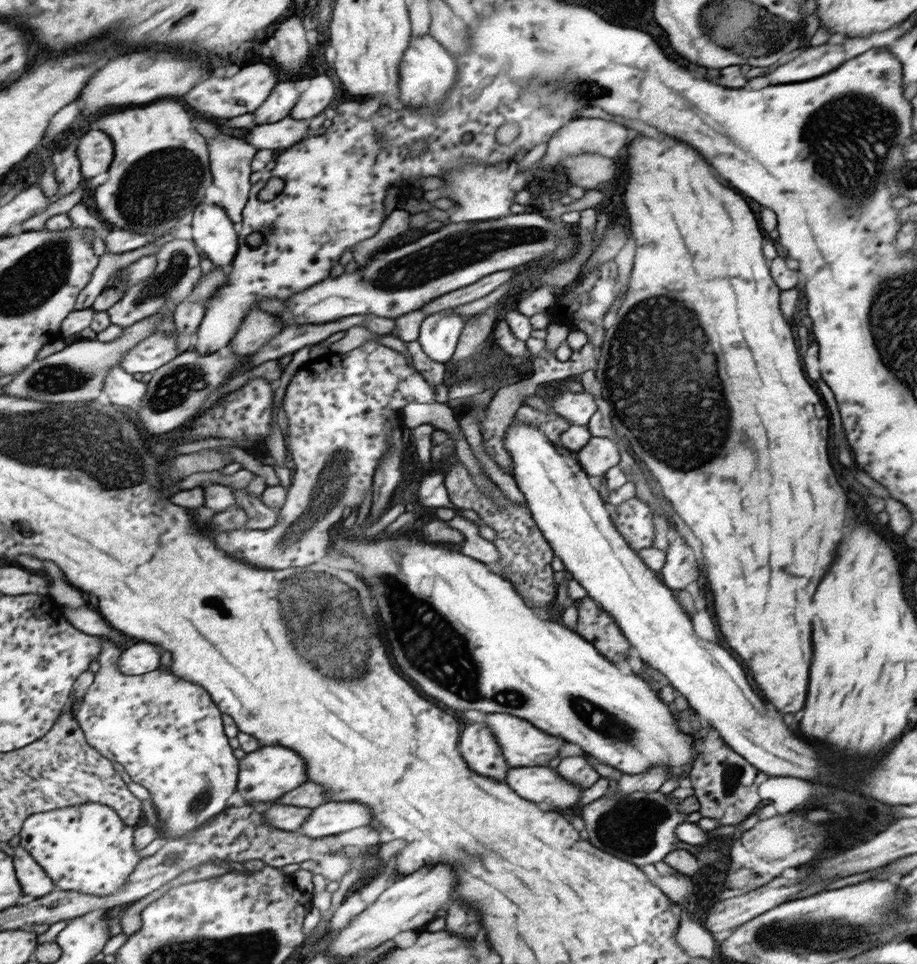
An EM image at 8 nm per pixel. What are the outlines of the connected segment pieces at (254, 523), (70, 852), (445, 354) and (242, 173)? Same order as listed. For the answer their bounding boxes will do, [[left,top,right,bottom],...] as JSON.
[[232,488,279,530],[20,802,143,897],[416,310,464,364],[209,134,259,222]]

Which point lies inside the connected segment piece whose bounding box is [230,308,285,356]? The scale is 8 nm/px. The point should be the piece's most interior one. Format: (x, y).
(259, 327)

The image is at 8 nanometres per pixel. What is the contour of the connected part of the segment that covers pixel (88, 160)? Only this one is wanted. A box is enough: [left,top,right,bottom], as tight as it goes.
[77,130,115,180]

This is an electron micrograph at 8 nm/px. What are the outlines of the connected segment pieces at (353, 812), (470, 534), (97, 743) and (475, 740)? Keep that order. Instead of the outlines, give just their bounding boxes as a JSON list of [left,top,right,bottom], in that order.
[[301,802,369,838],[446,514,499,571],[76,637,239,841],[461,722,507,780]]

